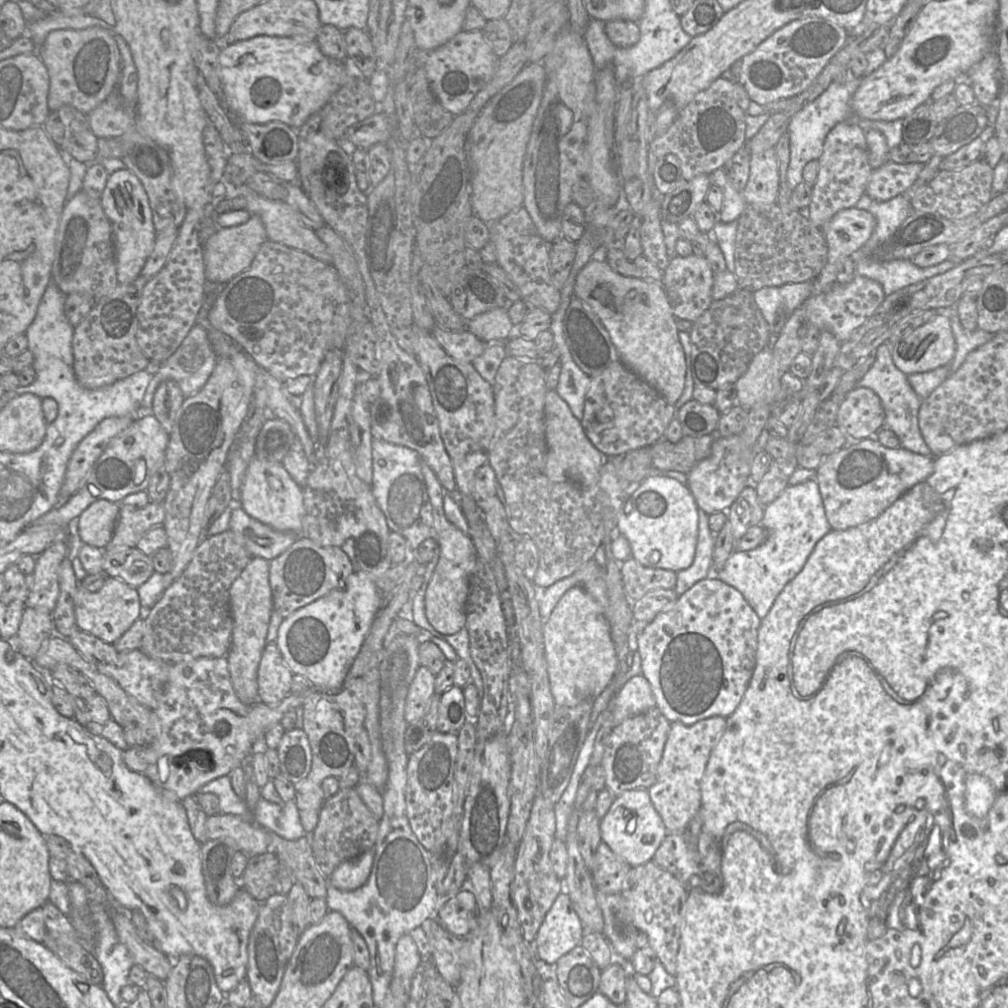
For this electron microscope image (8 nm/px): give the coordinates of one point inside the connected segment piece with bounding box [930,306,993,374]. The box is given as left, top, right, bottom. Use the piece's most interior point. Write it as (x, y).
(966, 341)

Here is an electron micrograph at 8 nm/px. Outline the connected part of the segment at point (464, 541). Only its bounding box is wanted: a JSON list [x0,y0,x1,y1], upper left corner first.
[421,461,478,634]

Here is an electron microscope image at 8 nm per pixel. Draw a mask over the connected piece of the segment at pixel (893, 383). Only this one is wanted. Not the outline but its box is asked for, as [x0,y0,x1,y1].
[856,343,936,459]

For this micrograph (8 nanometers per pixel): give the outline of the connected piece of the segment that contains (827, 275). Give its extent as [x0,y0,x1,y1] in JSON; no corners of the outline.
[814,207,876,294]

